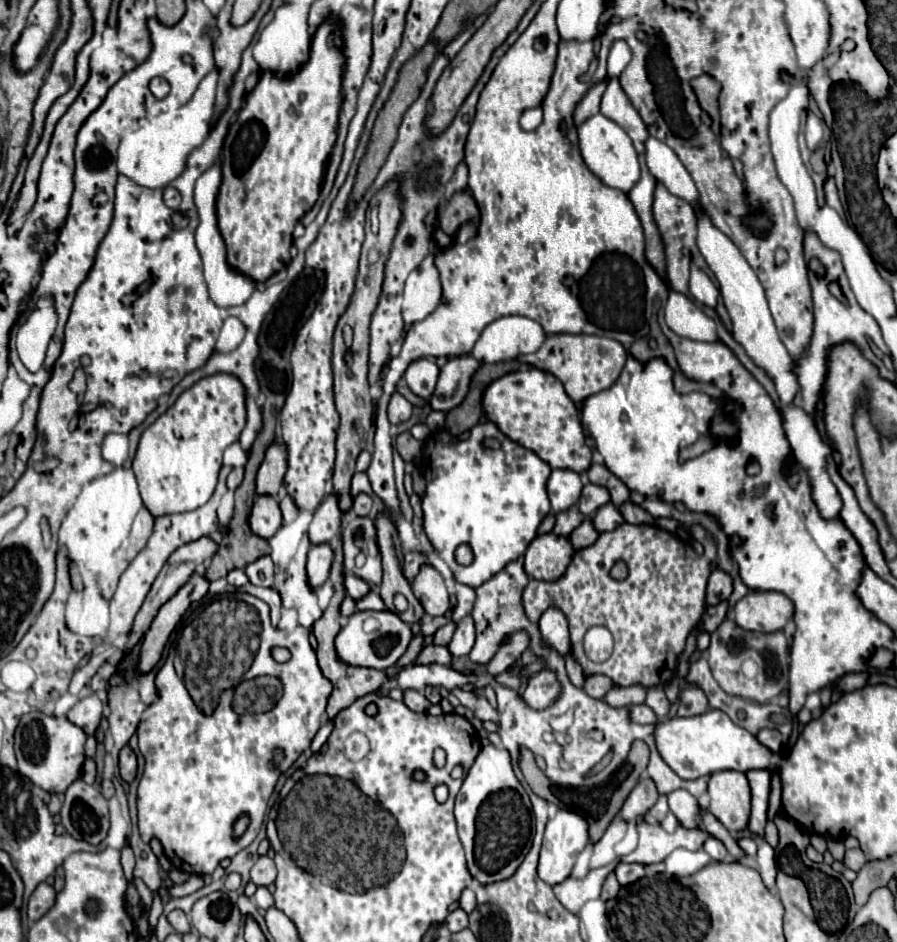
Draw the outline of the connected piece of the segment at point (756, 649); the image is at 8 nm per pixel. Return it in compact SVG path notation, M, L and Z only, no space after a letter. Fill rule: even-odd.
M726 619L714 633L708 647L708 663L718 685L732 697L742 697L756 703L768 703L778 697L788 687L788 639L784 631L776 633L754 633L740 629L734 621ZM752 659L758 663L760 671L754 679L748 679L742 673L742 663Z

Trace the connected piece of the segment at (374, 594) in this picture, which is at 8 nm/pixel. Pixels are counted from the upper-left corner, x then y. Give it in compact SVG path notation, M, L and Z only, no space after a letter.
M372 585L370 593L364 595L364 599L358 599L358 601L356 601L356 609L358 609L358 611L364 611L364 609L376 609L376 611L382 611L382 609L386 609L386 607L384 607L384 601L380 599L378 587Z

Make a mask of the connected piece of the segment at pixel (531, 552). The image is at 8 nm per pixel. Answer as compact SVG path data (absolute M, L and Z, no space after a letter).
M544 533L528 545L524 569L532 579L556 581L566 571L572 553L574 549L566 537L556 533Z

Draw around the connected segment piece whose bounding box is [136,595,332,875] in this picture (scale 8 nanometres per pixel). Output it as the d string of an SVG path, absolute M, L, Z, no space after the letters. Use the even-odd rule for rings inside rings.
M250 595L250 605L256 607L260 621L262 621L262 635L260 635L260 649L254 657L252 667L242 675L243 680L254 679L256 675L276 675L284 683L284 695L278 701L278 705L264 713L264 715L236 715L232 713L230 701L230 689L222 691L220 703L222 713L204 715L194 699L190 697L184 681L176 675L173 665L175 650L171 649L162 665L162 669L156 674L156 689L158 701L154 701L142 715L138 725L138 747L140 753L146 759L144 775L138 785L138 829L144 843L150 843L152 839L158 839L164 847L166 857L172 861L172 865L188 875L210 875L222 859L234 857L242 849L246 849L258 835L262 821L265 821L268 810L268 799L274 791L274 785L294 761L296 757L310 747L314 735L318 733L320 725L326 721L326 703L332 693L330 681L320 673L316 653L310 647L308 635L310 631L304 627L296 627L294 631L282 631L270 625L270 607ZM274 647L286 647L292 653L292 659L286 663L276 663L272 659ZM272 749L284 751L284 761L280 765L272 763ZM246 813L250 817L250 827L240 839L232 839L232 823L238 819L238 815Z

